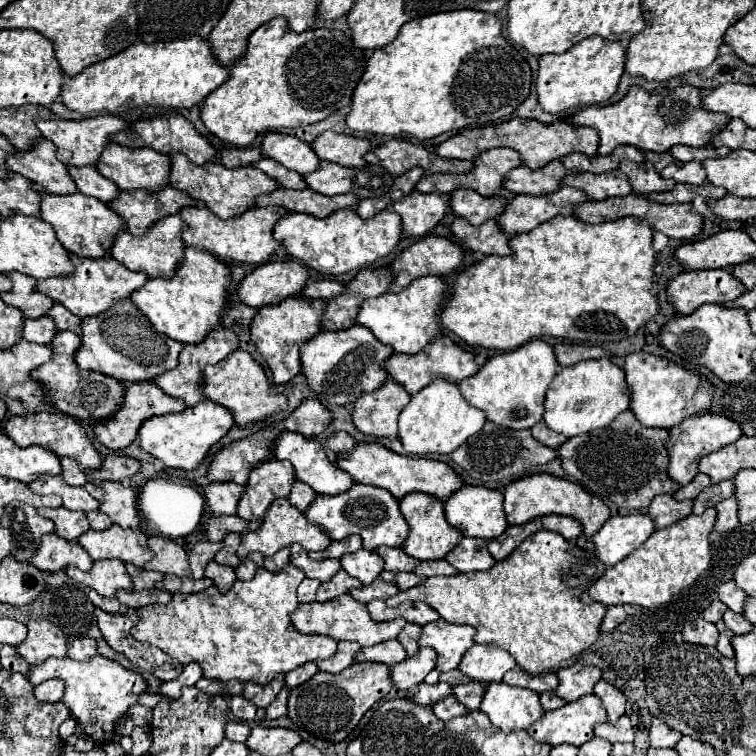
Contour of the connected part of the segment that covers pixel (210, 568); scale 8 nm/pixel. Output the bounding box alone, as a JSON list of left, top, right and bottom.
[204,561,236,593]

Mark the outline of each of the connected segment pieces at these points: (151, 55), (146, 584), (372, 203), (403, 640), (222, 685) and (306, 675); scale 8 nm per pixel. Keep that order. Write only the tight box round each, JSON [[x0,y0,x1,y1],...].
[[62,37,228,113],[126,563,163,591],[356,195,392,219],[398,623,420,655],[196,677,244,697],[286,663,318,689]]

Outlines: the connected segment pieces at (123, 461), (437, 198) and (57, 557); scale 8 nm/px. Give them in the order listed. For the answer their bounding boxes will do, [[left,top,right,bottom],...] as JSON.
[[86,455,140,481],[392,191,450,237],[30,533,92,571]]

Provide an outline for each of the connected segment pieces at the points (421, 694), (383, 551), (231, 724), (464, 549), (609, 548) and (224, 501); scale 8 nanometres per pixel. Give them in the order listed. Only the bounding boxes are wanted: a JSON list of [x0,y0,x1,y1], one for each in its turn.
[[412,683,452,705],[376,547,420,573],[226,721,250,741],[444,537,496,571],[592,513,654,565],[204,483,242,515]]

